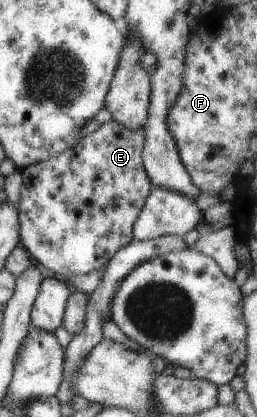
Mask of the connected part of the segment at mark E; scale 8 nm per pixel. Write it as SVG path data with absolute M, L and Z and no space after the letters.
M111 120L60 154L21 169L17 233L30 258L63 279L70 274L100 270L118 249L133 239L132 227L152 187L142 165L143 141L142 128L126 130Z

